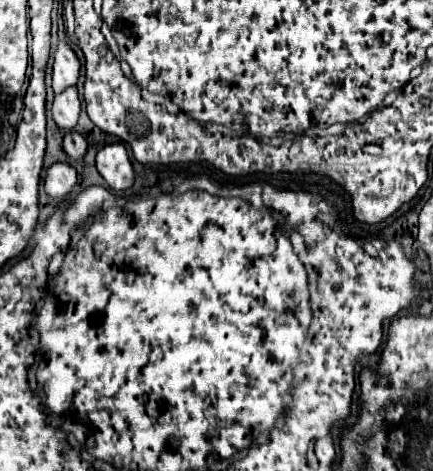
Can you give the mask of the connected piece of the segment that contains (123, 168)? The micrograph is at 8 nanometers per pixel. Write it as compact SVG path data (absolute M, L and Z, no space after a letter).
M120 143L106 145L96 155L98 173L106 179L108 187L114 191L126 191L134 183L134 169L128 159L126 147Z

